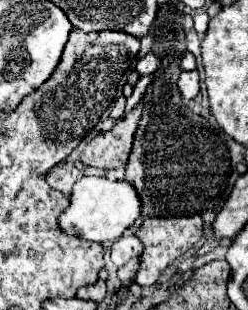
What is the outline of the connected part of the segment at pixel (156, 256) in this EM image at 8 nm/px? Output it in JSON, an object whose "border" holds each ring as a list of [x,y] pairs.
{"border":[[[151,215],[145,219],[135,235],[143,243],[143,253],[139,257],[139,271],[135,273],[133,281],[141,287],[149,287],[157,283],[157,279],[163,275],[163,271],[181,255],[187,253],[201,237],[203,237],[203,217],[201,215],[167,215],[167,217],[155,217]]]}

